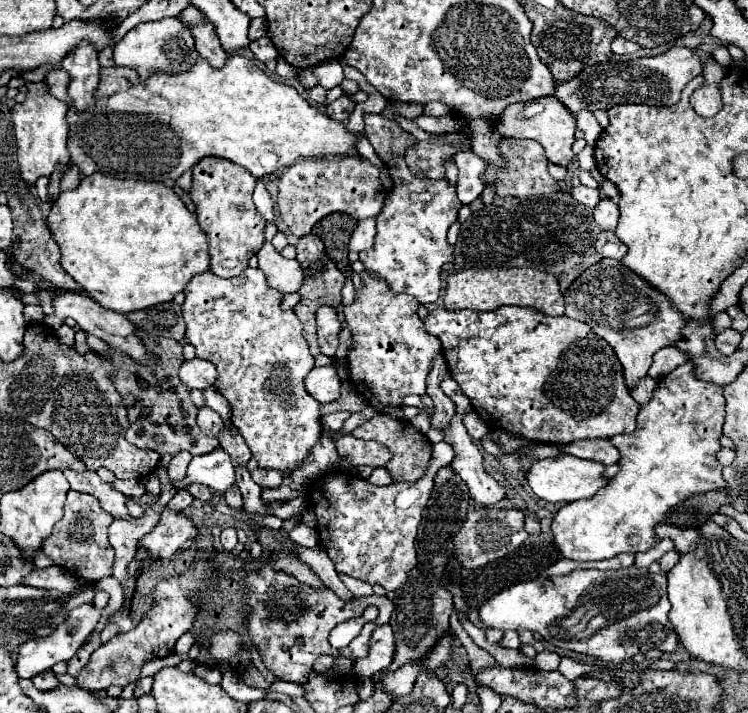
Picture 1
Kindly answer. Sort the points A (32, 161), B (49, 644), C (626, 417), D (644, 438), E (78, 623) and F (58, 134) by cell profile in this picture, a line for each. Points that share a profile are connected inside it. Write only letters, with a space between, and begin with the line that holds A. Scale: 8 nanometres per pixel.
A F
B E
C
D

